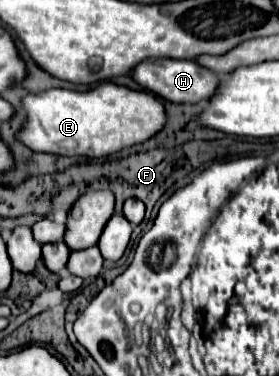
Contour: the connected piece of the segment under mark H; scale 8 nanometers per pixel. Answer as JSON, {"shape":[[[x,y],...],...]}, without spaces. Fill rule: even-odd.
{"shape":[[[147,59],[133,69],[133,79],[155,93],[157,97],[173,103],[201,103],[215,95],[215,87],[219,87],[219,77],[205,67],[199,67],[195,61],[177,61],[177,59]]]}

